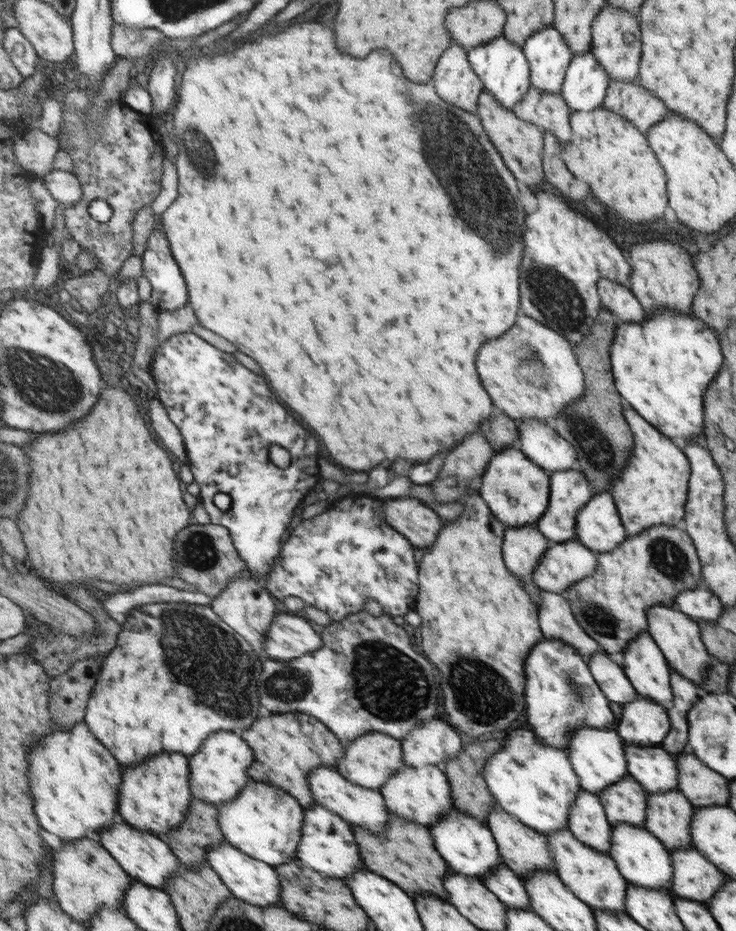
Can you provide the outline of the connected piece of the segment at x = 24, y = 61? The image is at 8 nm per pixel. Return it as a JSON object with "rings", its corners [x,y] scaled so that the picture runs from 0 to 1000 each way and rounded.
{"rings":[[[26,30],[10,31],[5,49],[33,85],[48,79],[48,71],[54,63],[53,57]]]}

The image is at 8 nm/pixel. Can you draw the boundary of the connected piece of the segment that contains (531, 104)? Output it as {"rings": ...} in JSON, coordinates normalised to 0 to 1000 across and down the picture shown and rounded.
{"rings":[[[719,93],[712,105],[696,116],[712,130],[747,142],[762,155],[776,150],[774,116],[761,101],[738,101],[727,93]]]}

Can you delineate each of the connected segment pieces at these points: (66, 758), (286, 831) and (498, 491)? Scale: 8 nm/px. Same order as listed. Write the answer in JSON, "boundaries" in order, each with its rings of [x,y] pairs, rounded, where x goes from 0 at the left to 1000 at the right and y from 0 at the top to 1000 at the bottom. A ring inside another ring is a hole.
{"boundaries":[[[[115,773],[95,783],[75,780],[75,783],[45,801],[45,808],[39,812],[42,851],[48,857],[48,868],[56,887],[96,904],[114,901],[115,898],[121,898],[121,894],[129,894],[136,898],[143,890],[163,882],[163,842],[167,837],[167,823],[163,817],[126,788]]],[[[344,836],[340,839],[319,858],[298,866],[300,892],[311,905],[338,916],[338,919],[372,931],[390,928],[404,922],[416,870],[404,856],[385,846],[374,846]]],[[[697,479],[671,485],[659,510],[651,517],[649,527],[664,542],[664,550],[670,550],[682,564],[708,567],[727,564],[739,553],[749,531],[749,515],[739,504],[720,495],[702,479]]]]}

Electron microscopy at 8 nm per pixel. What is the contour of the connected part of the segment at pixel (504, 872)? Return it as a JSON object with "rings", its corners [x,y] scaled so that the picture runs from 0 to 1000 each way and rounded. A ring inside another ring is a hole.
{"rings":[[[685,927],[666,934],[658,948],[688,974],[721,979],[709,944]]]}

